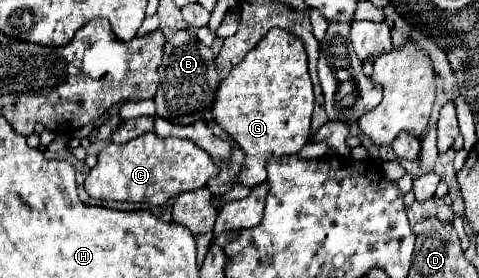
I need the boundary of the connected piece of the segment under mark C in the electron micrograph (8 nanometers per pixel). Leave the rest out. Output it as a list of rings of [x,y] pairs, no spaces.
[[[147,132],[129,144],[109,142],[85,178],[85,192],[99,200],[147,202],[161,206],[169,198],[203,188],[215,174],[219,174],[219,168],[203,148],[181,138],[159,138],[155,132]]]

